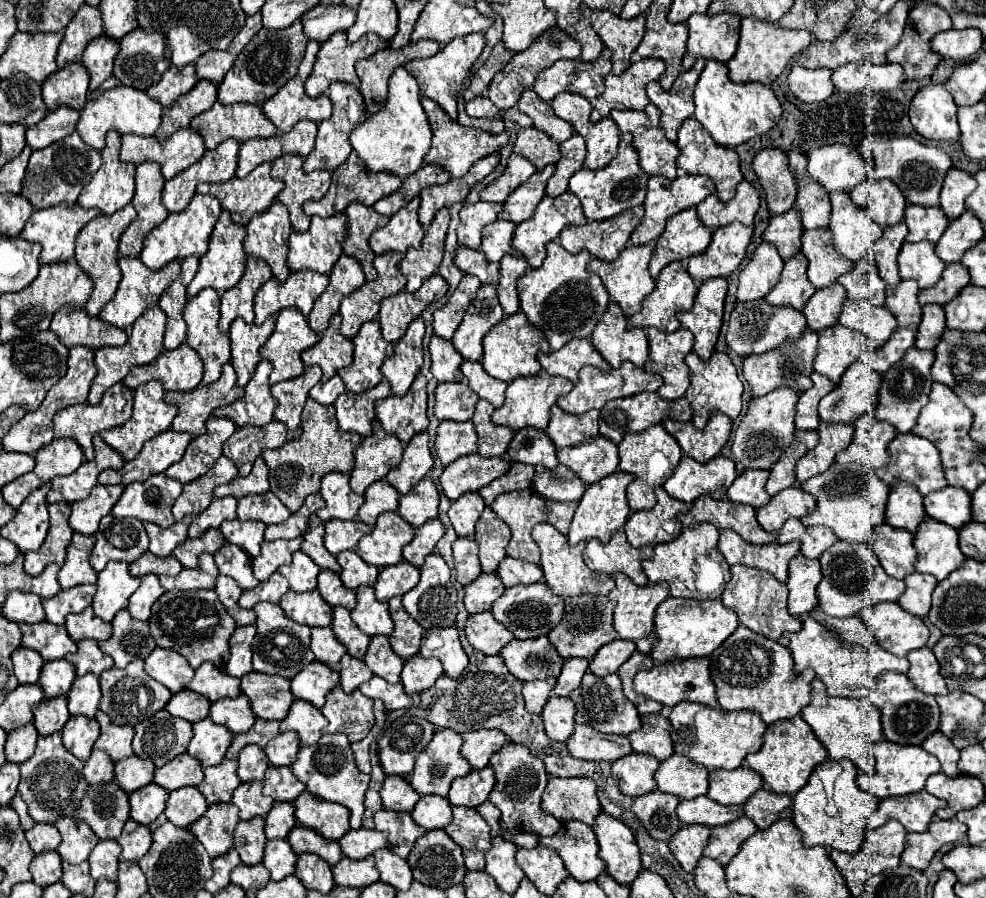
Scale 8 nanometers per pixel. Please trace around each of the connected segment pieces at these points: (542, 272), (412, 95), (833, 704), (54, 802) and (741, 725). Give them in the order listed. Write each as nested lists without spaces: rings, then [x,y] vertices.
[[[558,241],[548,243],[546,251],[548,255],[542,267],[528,269],[528,273],[518,279],[518,297],[528,321],[546,335],[552,351],[558,351],[572,339],[584,339],[592,335],[598,319],[602,319],[606,313],[610,295],[600,277],[588,273],[588,261],[592,257],[588,251],[572,255]]]
[[[398,67],[388,83],[388,101],[382,111],[368,117],[364,123],[360,123],[352,135],[350,145],[358,153],[360,161],[366,165],[372,173],[392,173],[400,179],[406,175],[412,175],[422,167],[422,159],[428,153],[430,147],[430,125],[426,119],[426,113],[420,105],[418,97],[418,83],[412,75],[406,73],[404,67]]]
[[[820,679],[812,681],[812,701],[802,709],[802,719],[812,727],[814,735],[822,741],[828,751],[828,757],[838,761],[842,757],[850,759],[860,771],[874,773],[876,759],[874,759],[874,745],[882,739],[880,727],[880,711],[868,699],[838,699],[826,693],[824,683]]]
[[[54,733],[48,737],[38,737],[38,747],[32,759],[20,763],[22,779],[18,785],[18,793],[22,795],[24,803],[28,805],[28,813],[36,823],[50,823],[54,825],[62,817],[74,815],[78,811],[84,793],[88,791],[88,783],[82,775],[82,763],[64,749],[62,735]]]
[[[678,703],[670,713],[674,753],[688,757],[706,769],[736,769],[742,765],[748,753],[756,753],[762,747],[762,735],[766,723],[752,711],[720,711],[700,703]]]

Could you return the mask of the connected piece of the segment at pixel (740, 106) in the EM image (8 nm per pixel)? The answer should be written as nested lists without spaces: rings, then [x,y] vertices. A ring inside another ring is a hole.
[[[708,61],[694,89],[694,119],[722,147],[738,147],[754,137],[768,133],[780,119],[782,107],[774,91],[762,83],[732,83],[728,69],[720,61]]]

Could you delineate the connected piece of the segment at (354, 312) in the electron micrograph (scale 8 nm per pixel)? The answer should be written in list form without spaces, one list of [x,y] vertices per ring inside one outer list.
[[[384,253],[384,255],[376,255],[374,259],[374,267],[378,271],[378,277],[374,281],[368,281],[364,283],[362,289],[354,291],[352,295],[344,297],[342,299],[342,305],[340,305],[340,315],[342,315],[342,327],[340,327],[340,333],[346,337],[346,339],[354,339],[360,331],[360,327],[366,323],[366,321],[374,321],[378,317],[378,311],[380,311],[380,303],[382,299],[386,297],[392,297],[396,293],[400,293],[406,285],[406,277],[402,275],[400,271],[400,261],[402,261],[402,253]]]

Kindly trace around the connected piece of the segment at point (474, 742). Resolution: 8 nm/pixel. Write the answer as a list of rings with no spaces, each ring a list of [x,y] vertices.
[[[480,729],[464,733],[464,745],[462,745],[462,757],[470,763],[472,769],[484,769],[488,765],[490,755],[500,751],[508,739],[498,729]]]

